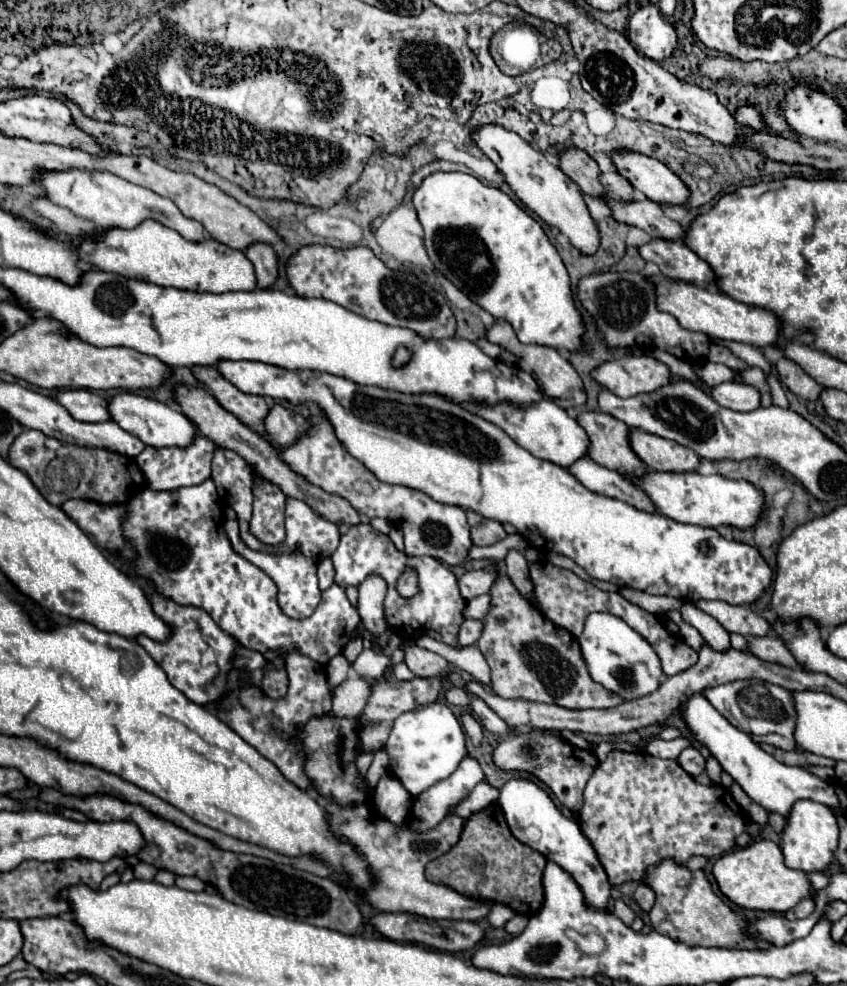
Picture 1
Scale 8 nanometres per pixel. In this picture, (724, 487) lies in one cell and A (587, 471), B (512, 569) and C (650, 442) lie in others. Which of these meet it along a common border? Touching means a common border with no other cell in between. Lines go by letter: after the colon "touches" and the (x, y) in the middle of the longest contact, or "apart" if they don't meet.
A: touches (643, 493)
B: apart
C: touches (672, 471)

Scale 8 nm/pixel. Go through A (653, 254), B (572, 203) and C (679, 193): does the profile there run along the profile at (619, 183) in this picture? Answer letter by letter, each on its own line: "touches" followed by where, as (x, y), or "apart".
A: apart
B: apart
C: touches (624, 177)

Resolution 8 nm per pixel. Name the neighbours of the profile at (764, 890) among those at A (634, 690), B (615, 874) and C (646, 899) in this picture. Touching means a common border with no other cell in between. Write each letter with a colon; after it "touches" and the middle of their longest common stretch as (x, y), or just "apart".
A: apart
B: touches (726, 852)
C: apart

